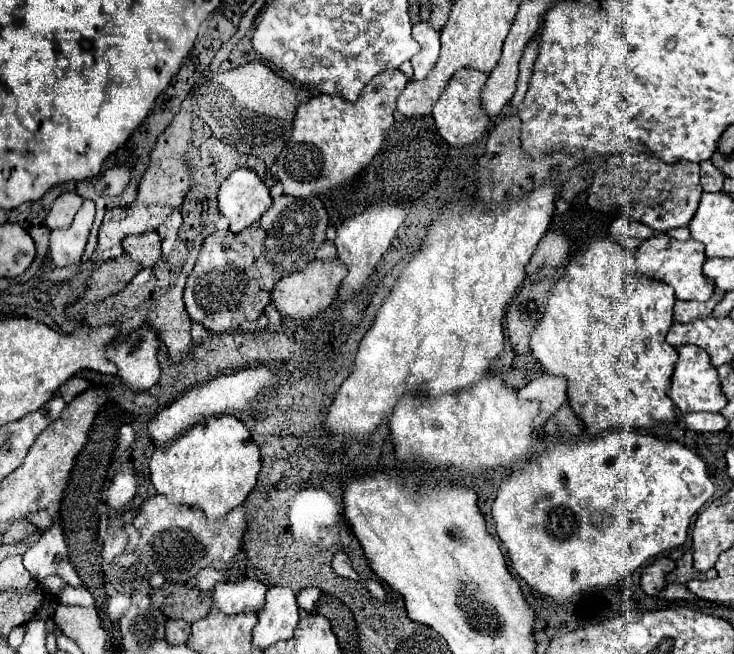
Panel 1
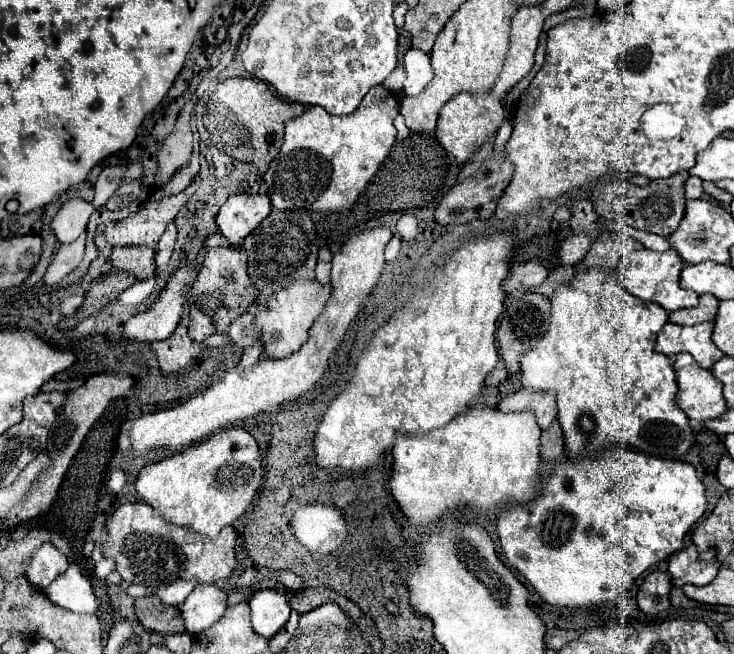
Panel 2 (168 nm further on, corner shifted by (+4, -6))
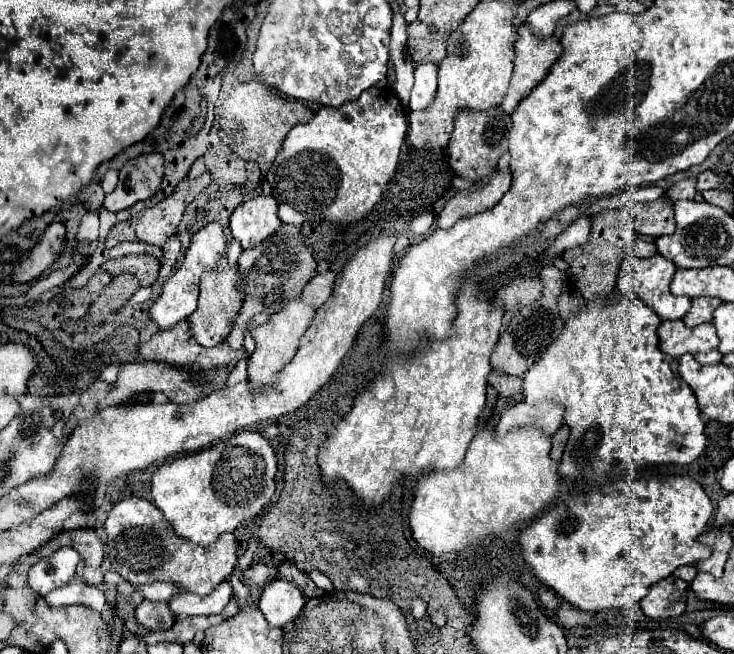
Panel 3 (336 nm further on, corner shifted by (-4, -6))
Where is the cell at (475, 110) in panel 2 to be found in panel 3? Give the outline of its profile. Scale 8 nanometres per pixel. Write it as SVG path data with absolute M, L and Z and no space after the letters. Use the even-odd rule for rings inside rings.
M494 107L488 111L460 109L456 113L454 131L448 143L450 165L456 171L456 175L470 181L480 181L482 177L490 177L496 171L500 155L508 149L510 129L512 129L512 119L508 113L504 113L502 107Z

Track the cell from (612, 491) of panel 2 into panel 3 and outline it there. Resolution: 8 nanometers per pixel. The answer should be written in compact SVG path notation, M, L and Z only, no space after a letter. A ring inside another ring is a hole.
M688 475L618 479L556 503L518 535L518 545L534 575L572 607L623 611L638 604L650 585L672 575L676 567L708 557L710 551L696 537L712 511L708 495Z

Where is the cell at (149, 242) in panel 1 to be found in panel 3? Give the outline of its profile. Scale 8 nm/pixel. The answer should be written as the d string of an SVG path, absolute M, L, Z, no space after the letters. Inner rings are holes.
M126 255L126 257L120 257L120 259L110 259L110 261L106 261L104 265L102 265L102 269L104 271L112 271L116 265L114 263L118 263L118 271L122 269L126 269L126 271L130 271L130 273L136 273L136 275L142 275L142 287L150 287L156 279L152 279L152 275L154 275L154 267L152 267L152 259L154 259L154 255Z

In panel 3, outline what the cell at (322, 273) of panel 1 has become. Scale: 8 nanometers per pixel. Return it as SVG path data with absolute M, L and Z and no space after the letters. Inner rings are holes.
M298 295L296 299L290 299L278 313L274 313L264 325L250 329L250 335L256 341L256 349L248 359L248 375L254 385L270 385L276 373L286 363L292 361L292 357L298 351L298 341L304 335L304 331L310 327L314 315L316 315L316 307L312 307L310 303L304 303L302 295Z

